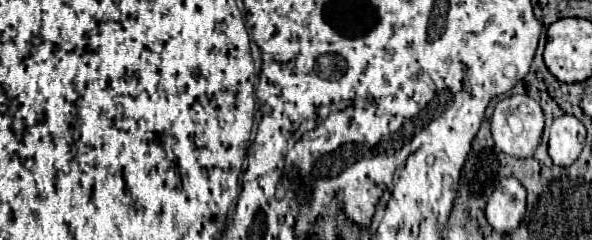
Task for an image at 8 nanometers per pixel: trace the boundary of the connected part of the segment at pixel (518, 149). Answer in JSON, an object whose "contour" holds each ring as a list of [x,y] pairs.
{"contour":[[[527,94],[503,98],[495,106],[493,116],[491,116],[491,134],[493,134],[497,148],[509,156],[515,156],[515,158],[529,158],[535,154],[537,146],[541,144],[543,126],[545,126],[545,114],[541,120],[541,106]]]}

